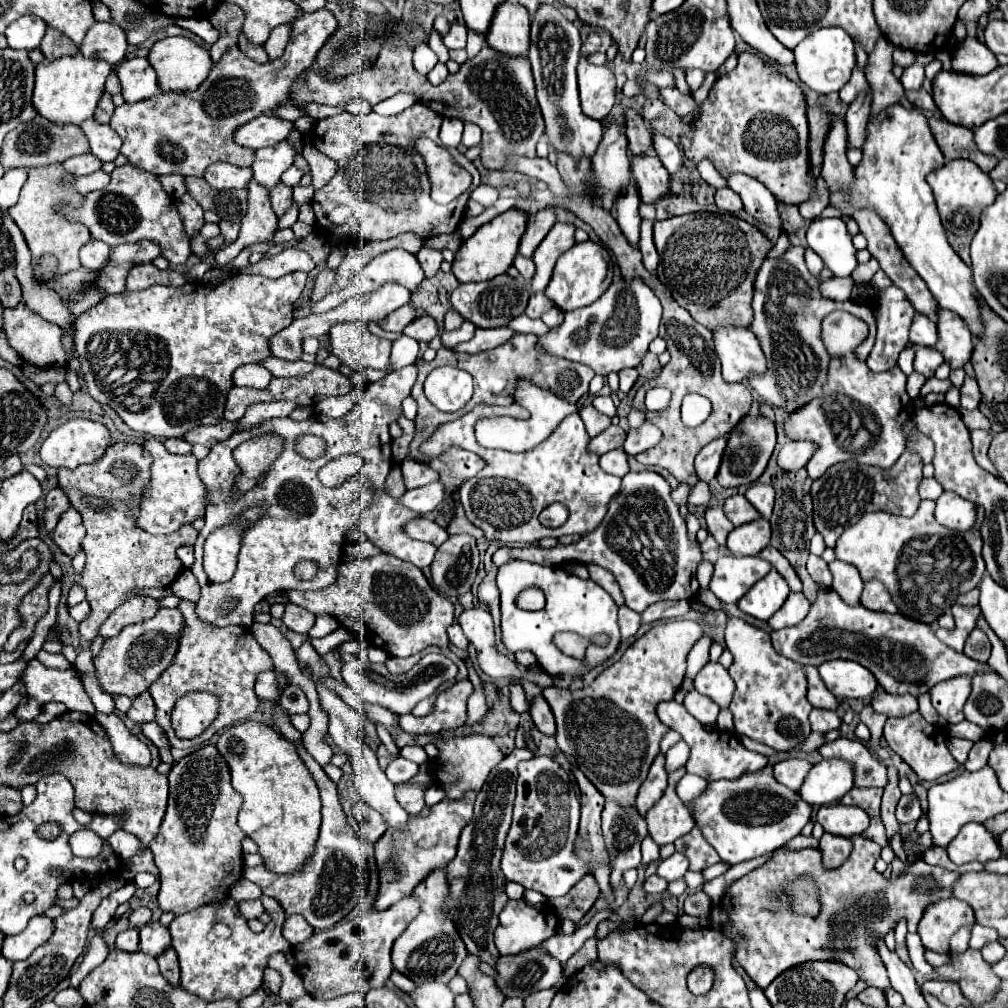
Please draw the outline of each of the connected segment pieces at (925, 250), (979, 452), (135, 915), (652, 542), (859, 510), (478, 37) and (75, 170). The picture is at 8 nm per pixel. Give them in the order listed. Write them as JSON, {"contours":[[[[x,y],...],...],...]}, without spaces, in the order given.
{"contours":[[[[889,105],[867,125],[863,159],[855,167],[855,183],[851,191],[831,195],[831,203],[843,211],[843,216],[851,217],[857,209],[875,211],[889,227],[909,265],[927,283],[935,301],[957,313],[967,323],[973,337],[979,337],[983,325],[979,319],[977,299],[973,297],[971,269],[949,245],[945,229],[939,221],[931,187],[925,181],[925,177],[943,163],[945,157],[933,141],[933,133],[929,131],[923,111],[915,107],[905,109],[903,105]]],[[[971,431],[971,441],[973,441],[973,455],[975,455],[975,461],[979,463],[979,467],[983,467],[985,471],[997,475],[997,471],[993,469],[993,463],[989,461],[987,457],[987,449],[989,449],[989,443],[991,443],[993,435],[989,431]]],[[[139,907],[139,909],[133,909],[133,913],[127,919],[131,921],[133,927],[141,927],[143,923],[147,923],[151,919],[151,911],[147,907]]],[[[653,471],[627,473],[623,477],[621,491],[613,497],[613,501],[609,501],[609,509],[607,509],[607,515],[603,517],[601,525],[593,533],[583,535],[577,543],[555,545],[551,549],[545,549],[545,547],[523,547],[523,549],[501,547],[493,555],[495,565],[505,565],[505,563],[515,561],[515,559],[523,559],[523,561],[531,561],[531,563],[539,563],[539,565],[551,565],[551,567],[561,565],[565,561],[579,561],[585,565],[587,563],[601,565],[617,577],[621,591],[625,595],[625,605],[637,613],[643,613],[649,605],[653,605],[657,601],[693,599],[699,591],[695,571],[697,571],[697,565],[701,561],[701,549],[697,545],[691,545],[691,541],[687,537],[687,527],[685,527],[683,517],[679,515],[679,507],[671,499],[669,483]]],[[[909,445],[907,451],[891,469],[861,465],[857,461],[843,461],[827,469],[811,485],[813,521],[815,521],[815,529],[825,537],[825,545],[835,547],[835,541],[839,539],[843,529],[857,523],[859,517],[869,511],[885,511],[903,517],[913,515],[921,501],[917,493],[919,483],[923,479],[921,469],[923,469],[923,461],[919,453],[909,449]]],[[[469,29],[467,31],[467,53],[469,53],[469,59],[475,57],[485,43],[487,43],[487,39],[485,39],[483,33],[475,33],[473,29]]],[[[83,153],[83,155],[71,157],[63,165],[73,175],[89,175],[89,173],[95,173],[101,169],[101,161],[97,161],[97,157],[93,157],[93,153]]]]}

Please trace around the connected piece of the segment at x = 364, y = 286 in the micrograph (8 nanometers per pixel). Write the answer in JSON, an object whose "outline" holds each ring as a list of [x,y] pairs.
{"outline":[[[391,249],[379,253],[365,265],[365,269],[359,275],[357,295],[371,293],[373,289],[381,287],[387,281],[397,281],[405,285],[409,291],[415,291],[423,277],[425,277],[423,269],[415,255],[411,255],[405,249]]]}

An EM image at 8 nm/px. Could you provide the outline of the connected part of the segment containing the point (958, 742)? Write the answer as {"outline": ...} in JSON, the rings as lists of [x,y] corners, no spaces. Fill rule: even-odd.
{"outline":[[[950,737],[946,744],[949,751],[951,751],[951,755],[953,755],[959,763],[965,763],[967,753],[969,753],[969,749],[973,747],[973,741],[956,737]]]}

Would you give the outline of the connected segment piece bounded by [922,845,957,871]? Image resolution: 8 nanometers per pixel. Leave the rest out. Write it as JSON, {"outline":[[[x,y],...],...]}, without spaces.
{"outline":[[[933,845],[931,849],[927,849],[923,854],[922,858],[927,861],[929,865],[939,865],[939,867],[945,867],[949,871],[953,871],[953,867],[957,867],[949,857],[947,857],[947,849],[945,847],[937,847]]]}

